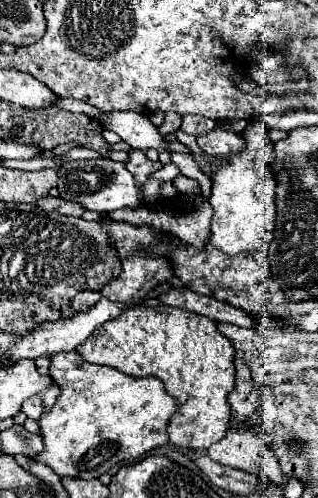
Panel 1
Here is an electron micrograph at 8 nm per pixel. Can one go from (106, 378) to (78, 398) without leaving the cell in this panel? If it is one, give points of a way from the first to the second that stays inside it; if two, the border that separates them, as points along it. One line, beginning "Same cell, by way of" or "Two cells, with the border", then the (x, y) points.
Same cell, by way of (90, 405), (82, 405)

